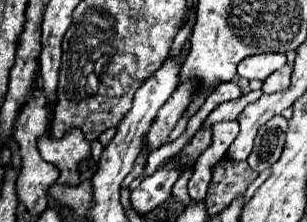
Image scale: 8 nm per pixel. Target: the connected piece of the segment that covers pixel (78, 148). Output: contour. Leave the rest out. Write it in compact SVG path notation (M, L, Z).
M72 129L60 139L54 139L50 133L44 133L38 139L38 151L44 161L58 167L58 171L60 171L58 183L76 185L76 183L88 179L92 173L92 169L82 175L78 173L78 165L82 161L88 161L90 167L94 165L90 161L90 143L86 141L86 137L82 135L80 129Z

